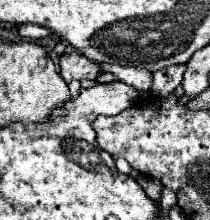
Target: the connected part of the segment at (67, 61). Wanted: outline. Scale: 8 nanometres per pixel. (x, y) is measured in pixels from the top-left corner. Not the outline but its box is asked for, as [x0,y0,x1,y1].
[60,52,100,82]

